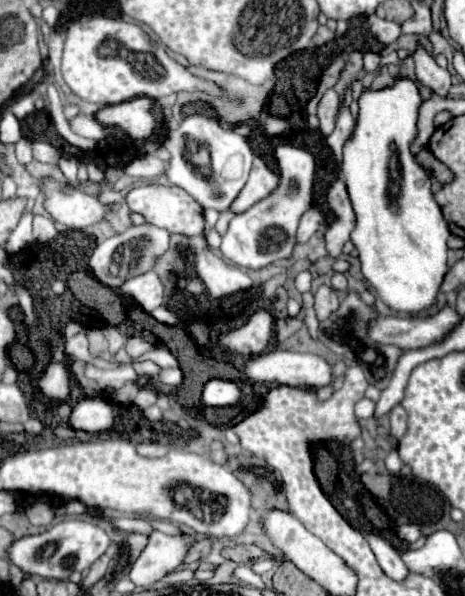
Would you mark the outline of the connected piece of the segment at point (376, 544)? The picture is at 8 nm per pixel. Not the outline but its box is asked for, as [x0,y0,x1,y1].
[368,534,410,580]

